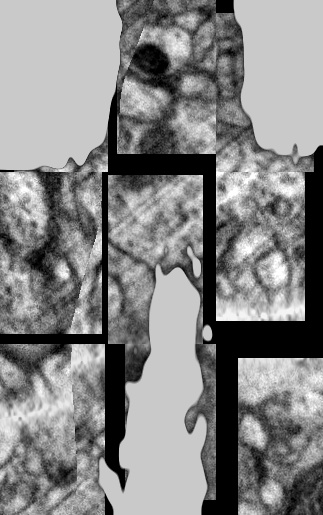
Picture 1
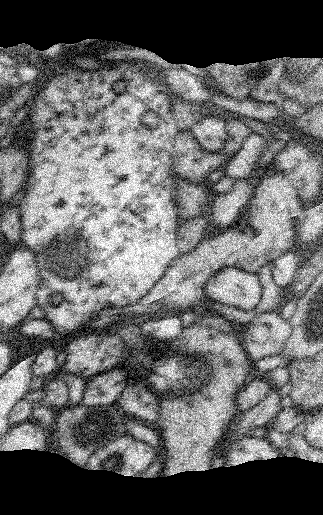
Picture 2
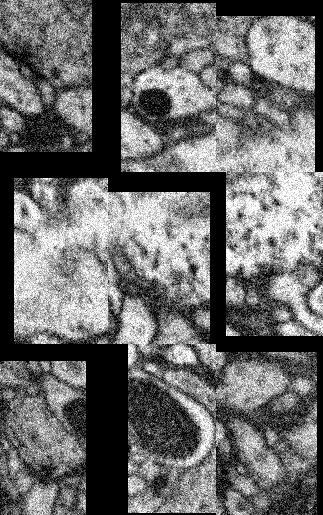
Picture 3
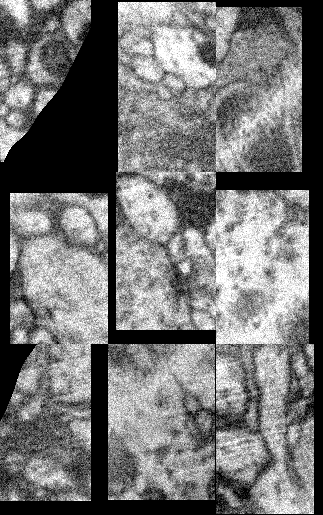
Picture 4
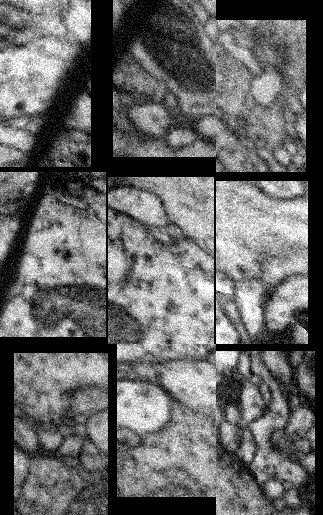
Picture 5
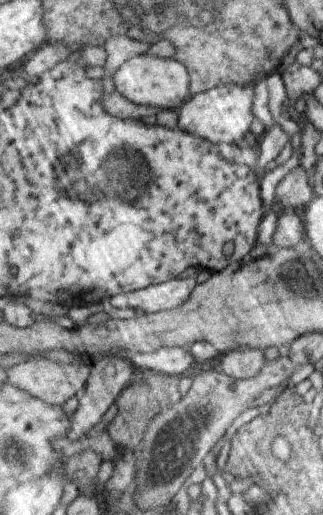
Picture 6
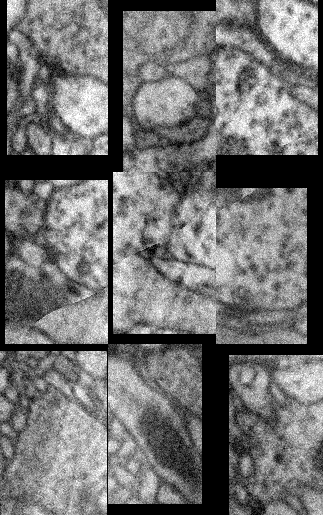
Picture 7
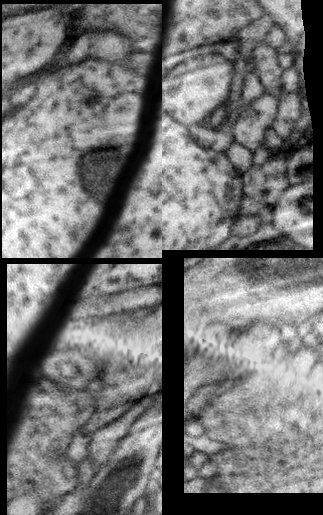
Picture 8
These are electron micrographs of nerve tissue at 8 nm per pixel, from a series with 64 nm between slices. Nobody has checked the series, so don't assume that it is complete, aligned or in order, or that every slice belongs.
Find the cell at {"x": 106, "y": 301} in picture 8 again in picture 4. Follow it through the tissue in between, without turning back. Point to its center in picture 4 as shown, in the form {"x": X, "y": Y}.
{"x": 201, "y": 378}

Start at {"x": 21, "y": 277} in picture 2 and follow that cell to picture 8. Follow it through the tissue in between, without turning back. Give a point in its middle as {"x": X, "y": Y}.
{"x": 186, "y": 94}

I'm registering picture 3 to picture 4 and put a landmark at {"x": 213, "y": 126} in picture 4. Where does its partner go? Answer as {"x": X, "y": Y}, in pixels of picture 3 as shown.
{"x": 87, "y": 20}

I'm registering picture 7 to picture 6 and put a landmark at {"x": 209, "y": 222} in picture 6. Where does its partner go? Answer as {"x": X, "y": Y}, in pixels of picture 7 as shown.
{"x": 99, "y": 242}

